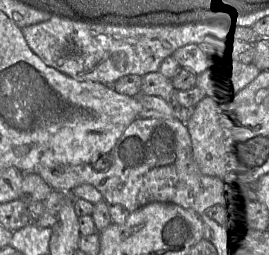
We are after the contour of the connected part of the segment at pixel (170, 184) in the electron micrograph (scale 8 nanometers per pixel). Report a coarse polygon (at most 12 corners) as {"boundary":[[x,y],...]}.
{"boundary":[[137,118],[90,164],[36,167],[53,190],[94,186],[130,213],[153,202],[198,215],[241,208],[204,175],[186,123]]}

